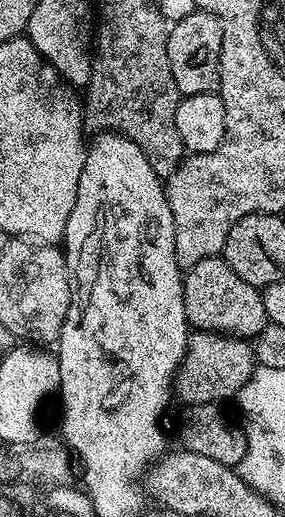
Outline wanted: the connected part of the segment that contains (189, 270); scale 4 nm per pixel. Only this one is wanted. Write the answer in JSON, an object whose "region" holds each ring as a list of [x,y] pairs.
{"region":[[[213,255],[185,268],[182,300],[186,322],[195,331],[217,331],[247,341],[253,340],[268,324],[262,291],[236,274],[228,261]]]}

